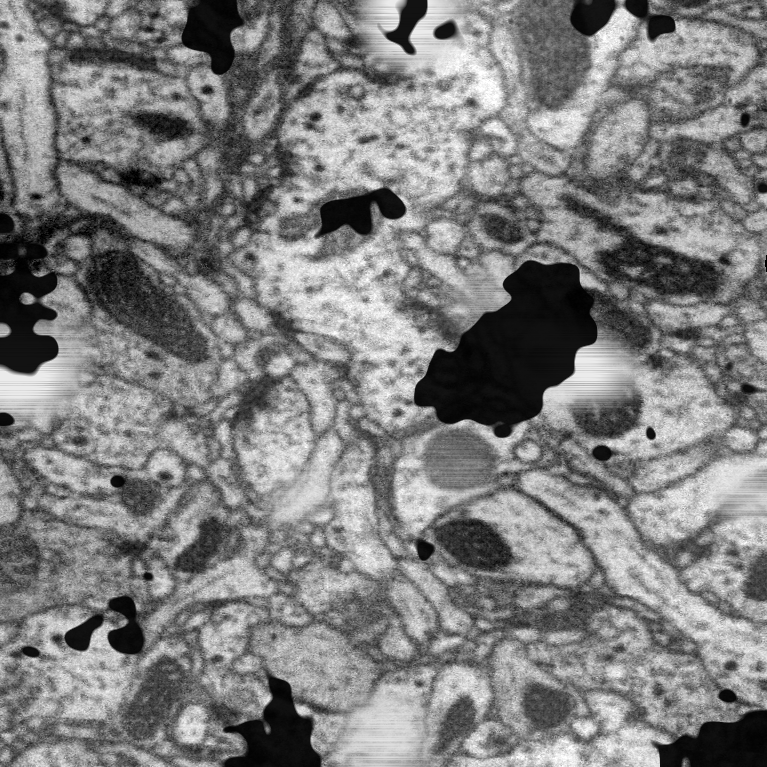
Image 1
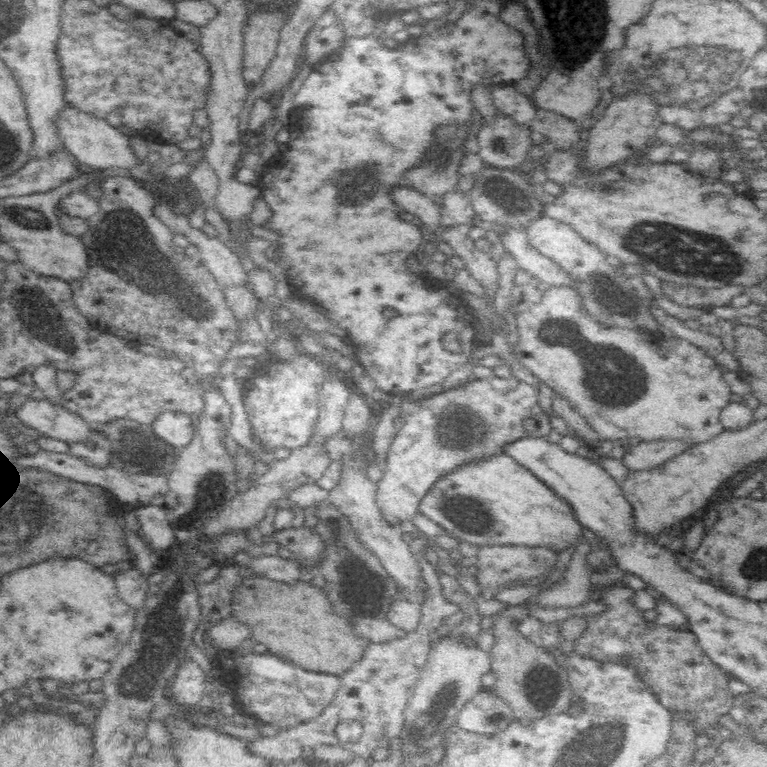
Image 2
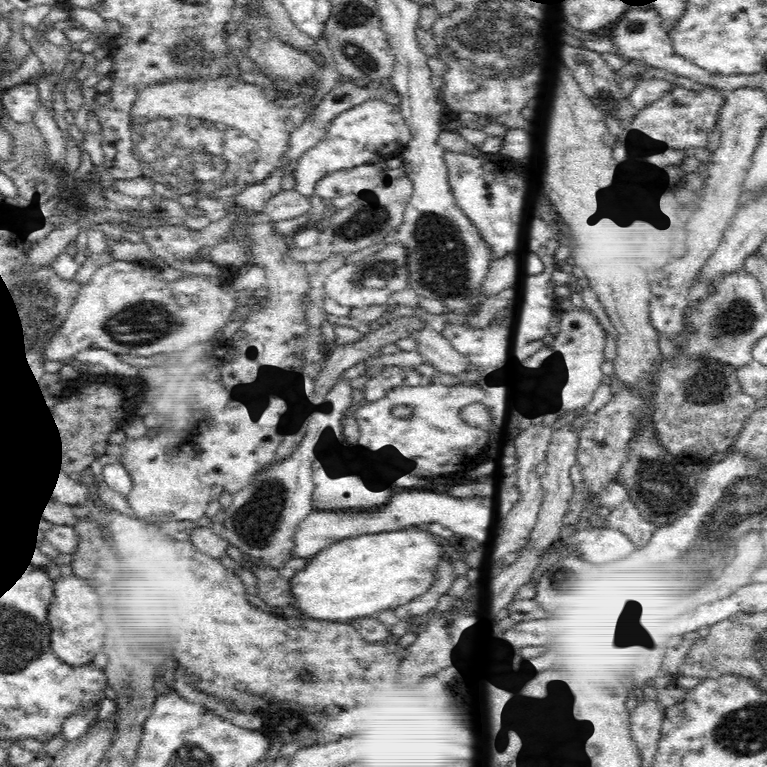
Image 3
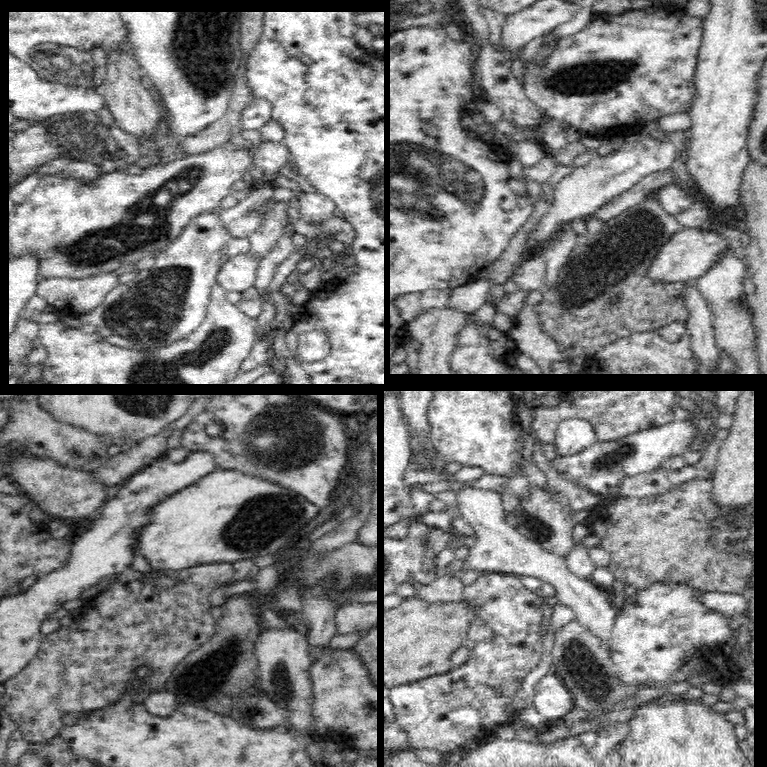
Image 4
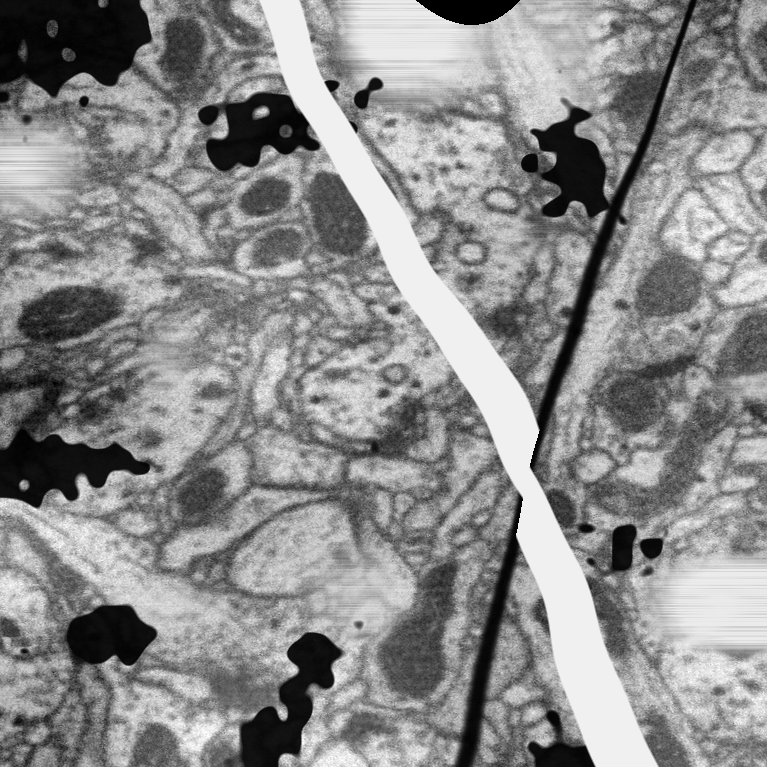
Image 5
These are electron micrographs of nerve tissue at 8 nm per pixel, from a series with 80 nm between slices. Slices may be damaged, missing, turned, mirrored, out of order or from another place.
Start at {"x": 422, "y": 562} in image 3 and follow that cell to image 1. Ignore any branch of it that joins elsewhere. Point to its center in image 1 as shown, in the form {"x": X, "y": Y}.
{"x": 509, "y": 537}

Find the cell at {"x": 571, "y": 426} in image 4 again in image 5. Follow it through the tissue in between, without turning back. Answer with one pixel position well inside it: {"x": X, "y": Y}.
{"x": 595, "y": 465}

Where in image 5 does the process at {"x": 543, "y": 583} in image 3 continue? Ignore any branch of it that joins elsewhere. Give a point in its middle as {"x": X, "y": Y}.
{"x": 649, "y": 315}

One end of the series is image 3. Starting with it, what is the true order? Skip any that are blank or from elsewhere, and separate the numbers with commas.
3, 5, 2, 1, 4

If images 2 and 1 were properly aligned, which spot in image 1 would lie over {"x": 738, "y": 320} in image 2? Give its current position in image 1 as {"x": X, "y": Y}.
{"x": 732, "y": 341}

